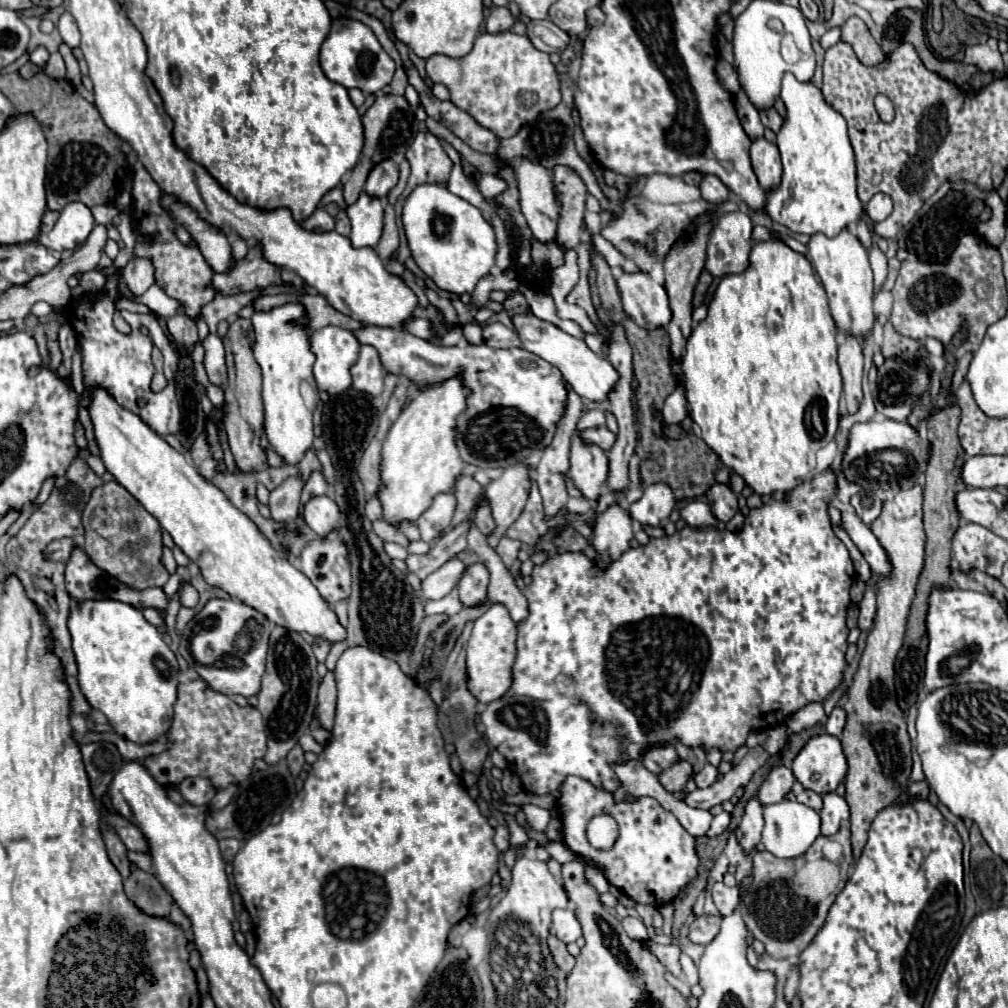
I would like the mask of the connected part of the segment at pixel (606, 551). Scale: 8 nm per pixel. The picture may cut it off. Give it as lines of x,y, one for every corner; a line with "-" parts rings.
618,503
610,505
598,515
594,527
592,547
596,549
596,565
600,569
608,569
608,563
630,549
632,537
632,521
626,509

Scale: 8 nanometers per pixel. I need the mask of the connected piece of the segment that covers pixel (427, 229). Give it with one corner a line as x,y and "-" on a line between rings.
438,183
416,187
404,201
402,223
416,265
444,291
470,293
490,273
496,257
496,235
478,207

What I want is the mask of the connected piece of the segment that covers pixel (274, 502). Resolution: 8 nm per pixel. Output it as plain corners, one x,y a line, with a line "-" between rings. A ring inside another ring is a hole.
290,477
270,493
270,515
282,527
300,515
300,491
302,481
298,477

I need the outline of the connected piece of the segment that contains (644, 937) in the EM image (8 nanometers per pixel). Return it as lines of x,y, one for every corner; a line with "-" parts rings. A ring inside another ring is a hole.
626,917
626,919
622,919
622,926
630,938
638,941
648,941
648,929
640,919

